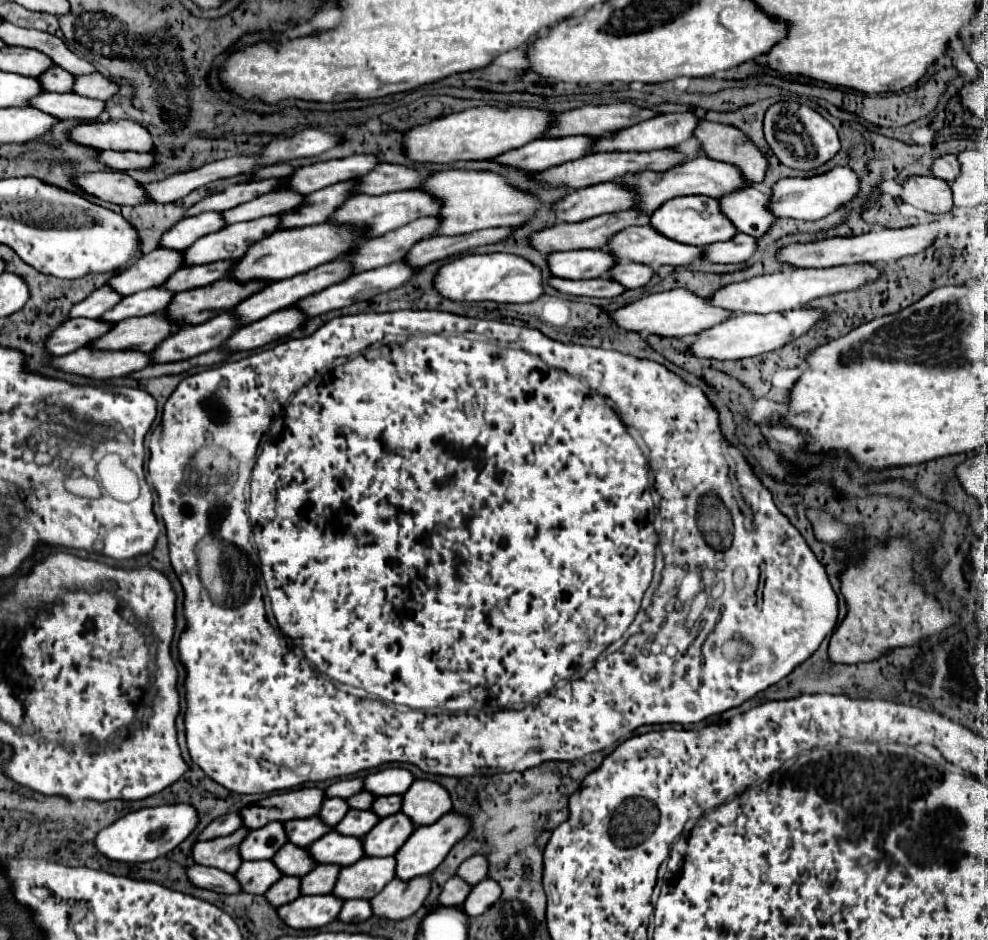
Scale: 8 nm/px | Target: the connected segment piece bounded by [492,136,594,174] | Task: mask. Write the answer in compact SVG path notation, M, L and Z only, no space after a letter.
M590 136L538 138L534 142L528 142L526 146L520 146L518 150L508 150L506 154L500 154L492 160L502 166L508 166L508 168L516 168L516 170L534 174L534 172L542 172L550 166L558 166L568 160L586 156L592 142L594 142L594 138L590 138Z

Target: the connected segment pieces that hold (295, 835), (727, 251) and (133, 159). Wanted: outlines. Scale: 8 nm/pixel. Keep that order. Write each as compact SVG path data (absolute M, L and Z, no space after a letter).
M314 816L314 818L304 818L304 820L290 820L284 824L284 830L286 830L288 842L308 848L312 842L322 838L332 828L328 828L318 816Z
M738 232L732 240L710 244L702 250L702 260L712 264L736 264L746 262L756 252L756 238Z
M104 150L98 154L98 162L104 164L110 170L132 170L132 168L150 168L154 164L154 154L146 152L114 152L114 150Z

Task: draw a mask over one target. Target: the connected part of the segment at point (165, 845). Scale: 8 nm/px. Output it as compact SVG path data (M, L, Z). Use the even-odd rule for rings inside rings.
M174 804L174 806L156 806L156 808L142 808L138 812L130 812L116 820L112 826L98 832L94 840L96 850L106 856L108 860L118 862L150 862L158 856L166 856L174 850L198 824L198 814L188 804Z

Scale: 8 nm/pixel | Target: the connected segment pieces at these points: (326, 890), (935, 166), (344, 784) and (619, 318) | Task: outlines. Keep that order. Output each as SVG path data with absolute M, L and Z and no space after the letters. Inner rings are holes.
M334 864L316 866L310 874L302 876L302 894L308 894L308 896L330 894L336 884L338 872L340 872L340 866L334 866Z
M944 154L944 156L940 156L940 158L936 158L932 162L930 170L932 170L932 174L936 178L952 182L958 176L958 172L960 172L960 164L958 164L958 160L956 160L954 154Z
M348 778L348 780L338 780L326 788L326 798L350 798L362 790L362 780L360 778Z
M678 288L678 290L670 290L670 292L650 294L624 308L618 308L616 312L610 314L610 320L622 330L630 330L630 332L638 332L638 334L684 338L684 336L694 336L714 324L720 324L728 316L730 316L728 310L716 308L716 306L708 304L706 298L698 298L698 296L690 294L690 290Z

